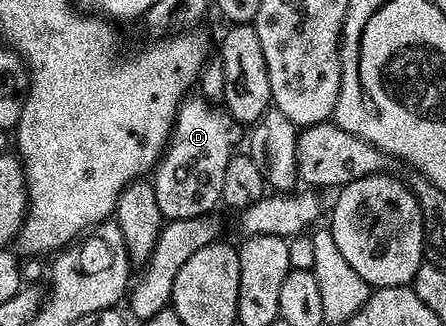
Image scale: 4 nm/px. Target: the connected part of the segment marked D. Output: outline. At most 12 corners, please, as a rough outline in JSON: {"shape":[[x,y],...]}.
{"shape":[[181,103],[152,174],[165,221],[221,203],[240,124]]}

